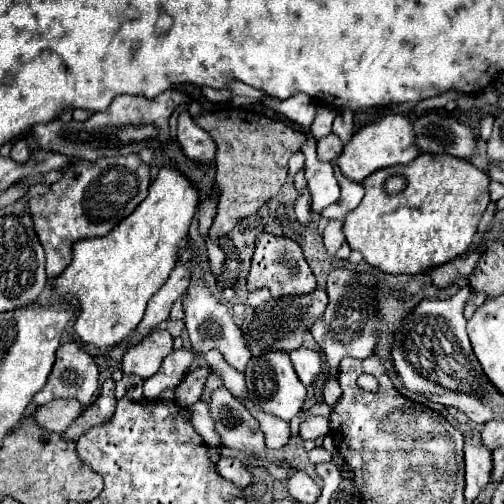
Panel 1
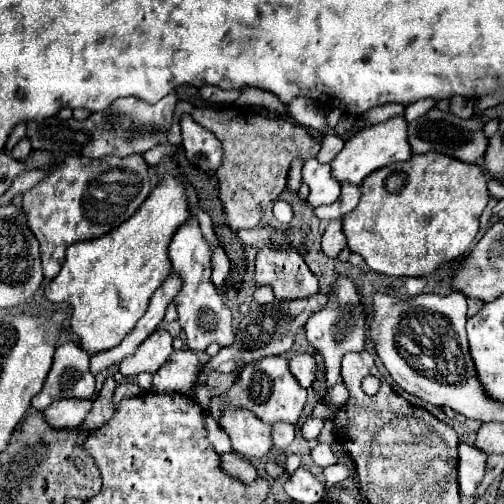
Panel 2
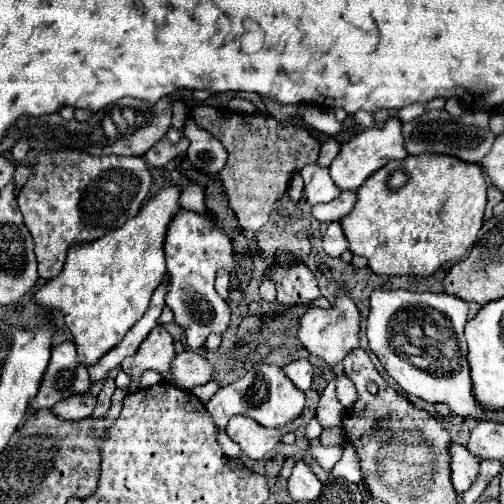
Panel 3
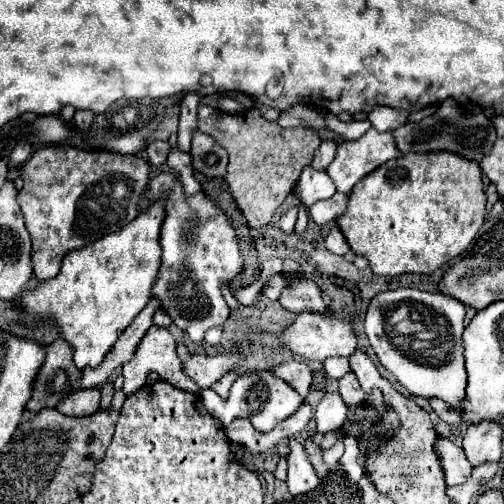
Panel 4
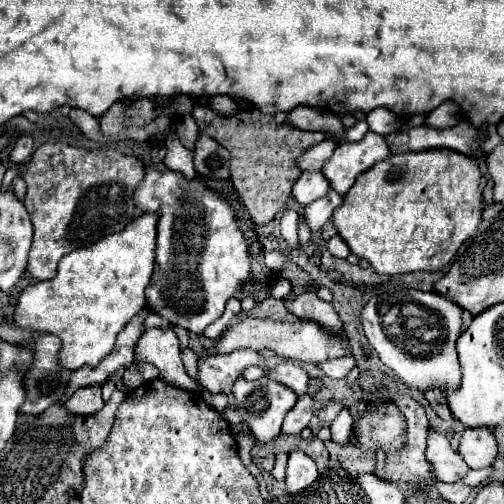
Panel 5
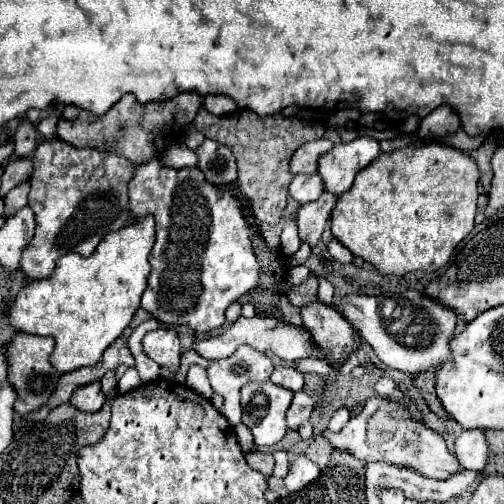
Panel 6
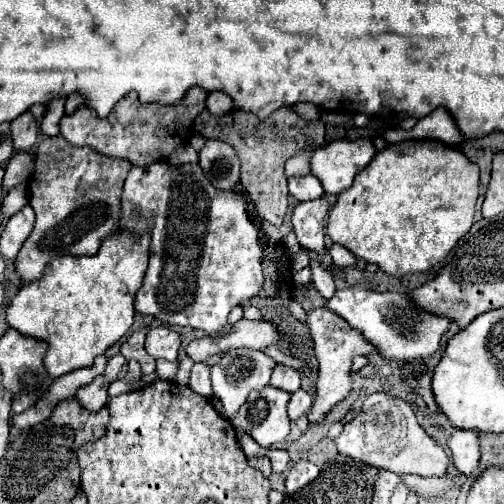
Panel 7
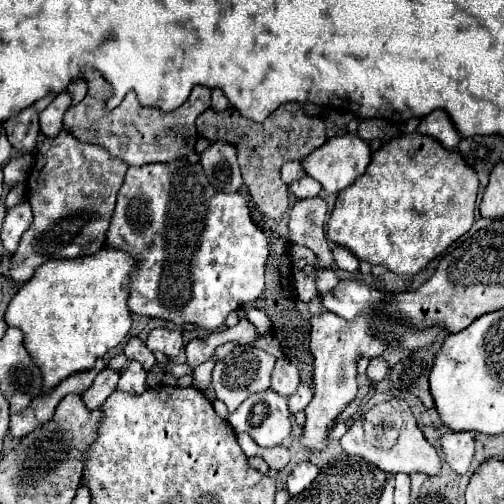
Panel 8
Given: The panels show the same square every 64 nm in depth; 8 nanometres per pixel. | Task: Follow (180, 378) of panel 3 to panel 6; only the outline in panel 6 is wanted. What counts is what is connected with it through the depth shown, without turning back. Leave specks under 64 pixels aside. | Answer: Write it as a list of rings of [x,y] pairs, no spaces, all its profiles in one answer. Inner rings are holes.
[[[240,346],[232,356],[214,360],[208,366],[208,378],[212,390],[226,400],[226,412],[222,412],[232,426],[240,422],[240,390],[250,382],[266,382],[274,370],[272,360],[254,348]]]

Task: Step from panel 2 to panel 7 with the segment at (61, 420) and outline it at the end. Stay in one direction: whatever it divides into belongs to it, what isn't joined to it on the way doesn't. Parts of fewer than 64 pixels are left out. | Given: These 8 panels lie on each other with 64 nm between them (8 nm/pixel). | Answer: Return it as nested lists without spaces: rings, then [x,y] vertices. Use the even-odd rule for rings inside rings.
[[[100,374],[94,378],[92,384],[80,388],[80,392],[76,392],[76,398],[86,410],[100,410],[108,400],[108,386],[110,380],[104,374]]]

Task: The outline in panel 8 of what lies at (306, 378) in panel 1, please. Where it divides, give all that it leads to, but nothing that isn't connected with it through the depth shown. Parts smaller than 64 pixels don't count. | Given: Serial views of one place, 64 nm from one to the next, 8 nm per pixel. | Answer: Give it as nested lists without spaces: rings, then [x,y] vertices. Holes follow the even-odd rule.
[[[278,358],[276,368],[272,372],[272,390],[284,398],[290,398],[296,392],[298,384],[300,384],[300,376],[296,364],[288,358]]]

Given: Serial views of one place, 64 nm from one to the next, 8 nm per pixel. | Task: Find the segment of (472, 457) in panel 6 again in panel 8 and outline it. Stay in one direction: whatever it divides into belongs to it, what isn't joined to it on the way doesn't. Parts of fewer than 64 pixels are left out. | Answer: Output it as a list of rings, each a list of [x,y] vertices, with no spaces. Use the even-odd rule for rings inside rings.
[[[448,432],[440,438],[444,462],[458,474],[466,474],[474,456],[472,432]]]

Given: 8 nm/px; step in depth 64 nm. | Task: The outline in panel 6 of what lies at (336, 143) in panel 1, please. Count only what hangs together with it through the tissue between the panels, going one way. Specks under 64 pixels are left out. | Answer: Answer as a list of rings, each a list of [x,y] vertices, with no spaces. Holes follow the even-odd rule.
[[[326,138],[316,140],[316,142],[308,142],[304,144],[290,160],[290,172],[292,174],[314,174],[316,172],[316,164],[318,164],[318,156],[328,152],[334,144]]]

